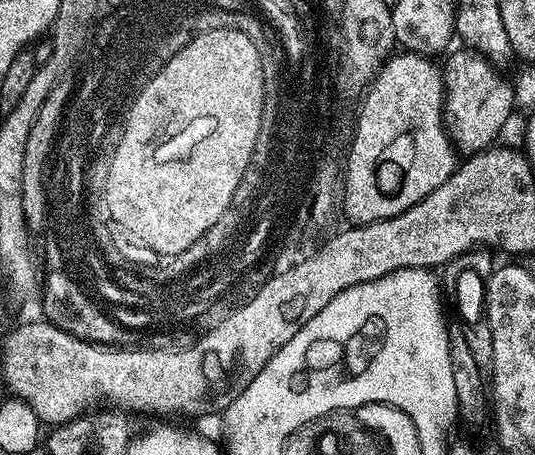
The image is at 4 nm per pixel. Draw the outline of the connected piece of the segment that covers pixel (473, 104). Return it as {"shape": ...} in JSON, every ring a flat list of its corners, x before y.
{"shape":[[469,49,461,50,451,50,445,56,446,67,444,63,441,68,444,126,450,142,459,152,477,153,487,150,497,140,494,138,501,133,502,126,510,119,510,110,516,107,515,95,511,82,501,79,498,76,501,74,491,63]]}

